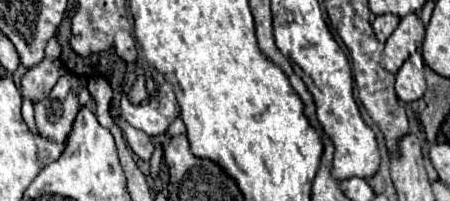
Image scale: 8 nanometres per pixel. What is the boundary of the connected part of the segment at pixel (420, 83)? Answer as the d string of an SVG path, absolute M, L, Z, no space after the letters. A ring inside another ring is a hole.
M420 52L412 54L398 70L396 94L402 102L414 102L414 100L422 98L422 94L426 90L426 80L424 80L422 70L424 70L424 60L422 60Z

